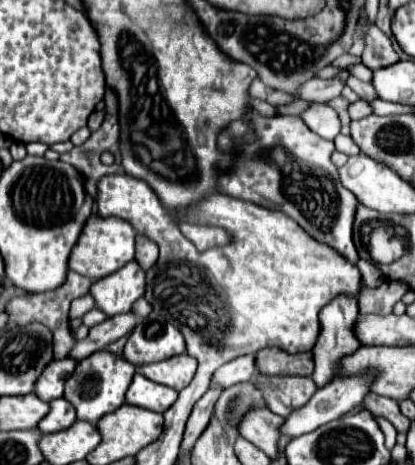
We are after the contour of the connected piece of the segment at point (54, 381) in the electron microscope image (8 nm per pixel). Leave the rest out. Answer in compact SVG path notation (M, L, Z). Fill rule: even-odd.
M72 356L62 358L62 360L54 360L52 364L48 364L48 368L44 368L40 380L36 382L34 392L44 400L44 402L52 402L56 398L64 396L64 384L66 378L74 372L78 360L74 360Z

